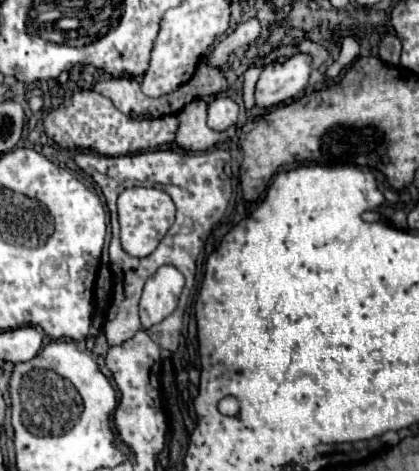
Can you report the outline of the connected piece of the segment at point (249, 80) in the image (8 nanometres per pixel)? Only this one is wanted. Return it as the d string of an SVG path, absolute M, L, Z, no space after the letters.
M254 65L254 67L246 69L246 73L244 73L244 89L242 91L244 91L246 109L254 107L254 89L256 89L256 81L258 81L262 69L264 69L264 65Z

